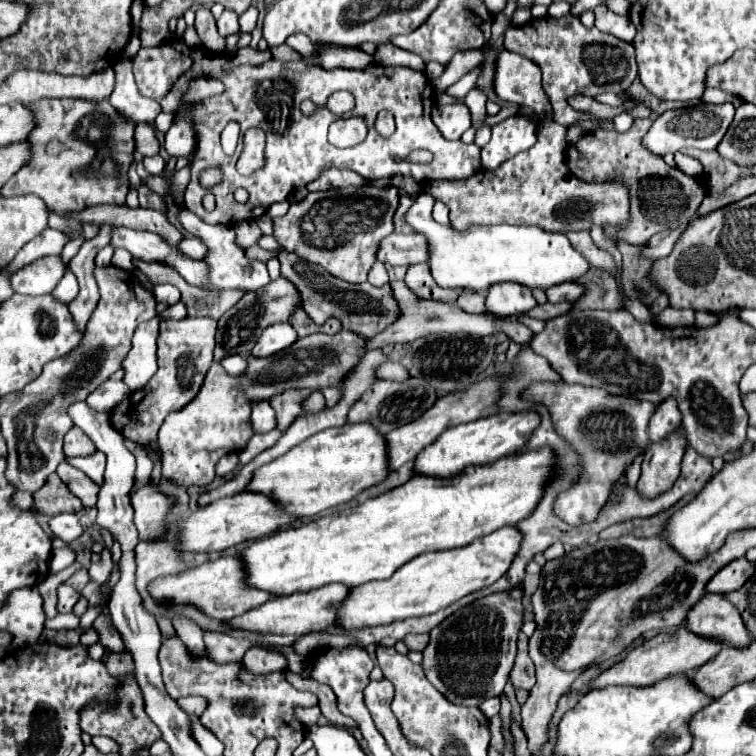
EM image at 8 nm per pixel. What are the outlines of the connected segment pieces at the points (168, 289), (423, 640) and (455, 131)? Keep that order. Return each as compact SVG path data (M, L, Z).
M157 284L157 286L153 286L153 294L155 294L155 298L157 298L157 302L165 302L165 304L175 304L175 302L179 302L179 290L175 288L175 286L171 286L171 284Z
M409 634L403 638L407 648L417 650L417 652L423 652L423 648L427 646L427 640L429 640L429 634Z
M463 102L441 106L435 104L433 108L433 122L447 140L459 140L461 134L471 126L469 124L469 110Z

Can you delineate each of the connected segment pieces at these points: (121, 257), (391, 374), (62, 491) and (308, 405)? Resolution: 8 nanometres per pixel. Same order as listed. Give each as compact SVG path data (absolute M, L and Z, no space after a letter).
M117 248L117 250L115 250L115 254L113 254L113 260L111 260L111 264L119 266L119 268L123 268L123 270L133 270L131 254L129 254L127 250L121 250L121 248Z
M387 360L387 362L379 364L379 366L375 368L375 374L377 374L377 378L385 378L385 380L399 380L399 382L403 382L403 380L407 380L407 378L409 378L409 374L405 372L405 368L403 368L401 364L391 362L391 360Z
M51 474L47 484L33 494L35 504L33 508L41 514L63 514L63 512L79 512L81 500L63 484L63 480L57 474Z
M311 392L307 396L307 400L303 402L303 410L305 412L319 412L323 408L325 408L325 398L323 398L321 392Z

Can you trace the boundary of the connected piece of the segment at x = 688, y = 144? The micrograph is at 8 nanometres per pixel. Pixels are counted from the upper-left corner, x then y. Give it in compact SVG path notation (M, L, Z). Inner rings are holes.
M695 104L695 106L687 106L687 108L679 108L679 110L667 110L663 112L651 126L651 130L647 132L647 136L643 138L643 144L653 152L653 154L675 154L677 150L683 148L699 148L699 150L717 150L719 140L723 140L731 120L735 114L735 106L733 104Z

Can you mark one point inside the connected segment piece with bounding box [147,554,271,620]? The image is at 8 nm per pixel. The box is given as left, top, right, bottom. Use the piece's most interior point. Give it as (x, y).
(218, 587)

